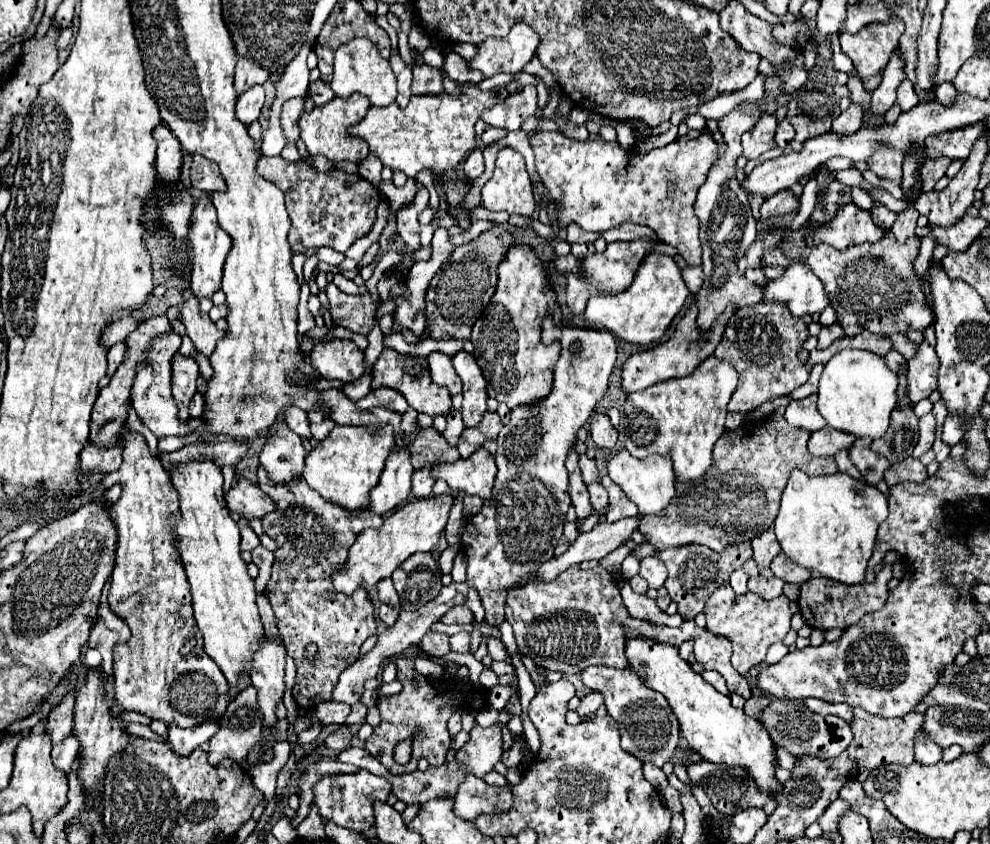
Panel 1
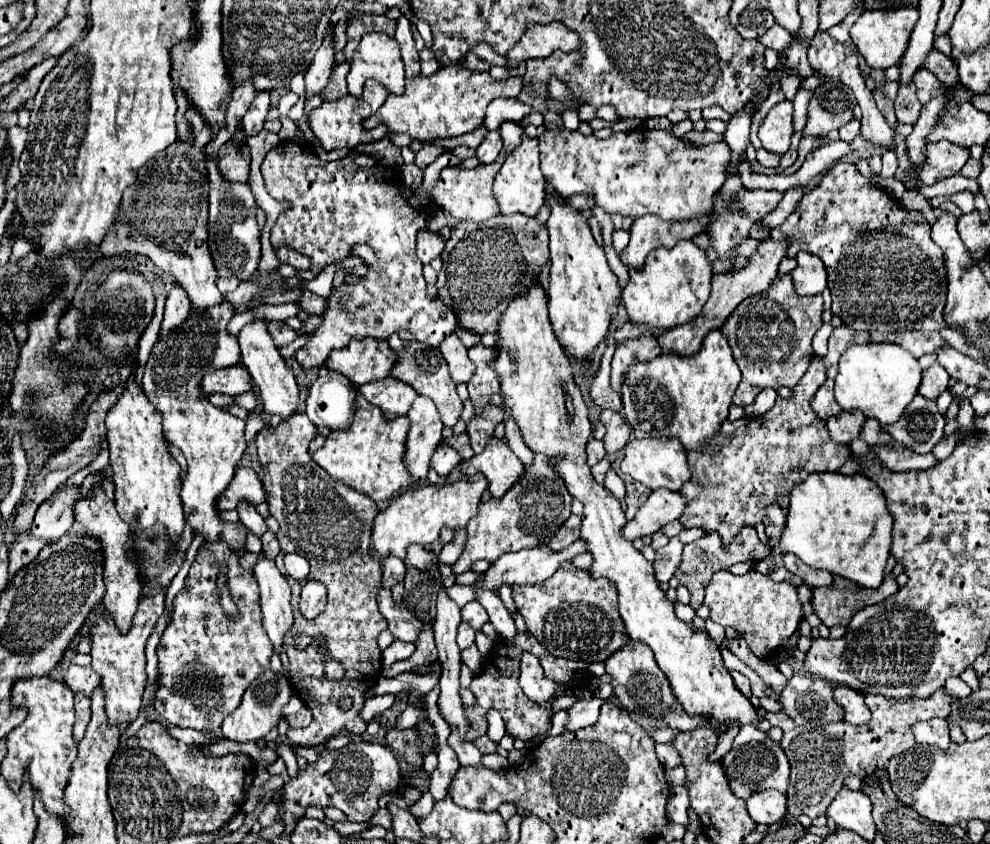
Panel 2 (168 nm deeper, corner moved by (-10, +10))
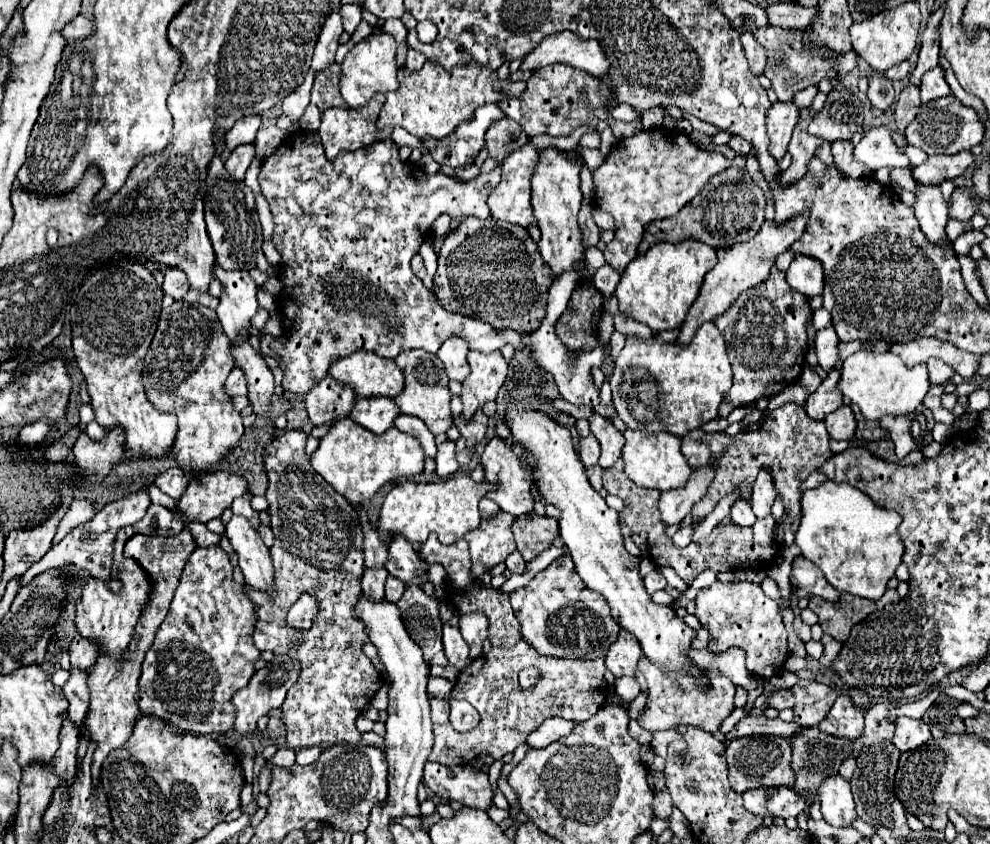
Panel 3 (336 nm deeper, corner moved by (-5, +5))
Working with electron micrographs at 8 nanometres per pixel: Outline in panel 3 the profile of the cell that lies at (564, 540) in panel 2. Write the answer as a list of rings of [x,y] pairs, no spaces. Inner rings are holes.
[[[528,514],[528,516],[520,516],[514,520],[514,540],[516,540],[516,548],[522,554],[522,558],[528,562],[532,558],[536,558],[538,554],[542,554],[546,548],[552,546],[552,540],[558,536],[558,520],[556,518],[542,518],[536,514]]]

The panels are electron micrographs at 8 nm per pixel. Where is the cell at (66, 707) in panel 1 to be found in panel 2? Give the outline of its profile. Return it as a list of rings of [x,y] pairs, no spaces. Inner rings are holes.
[[[71,665],[65,675],[65,685],[73,693],[93,693],[93,689],[99,685],[99,675],[89,667]]]

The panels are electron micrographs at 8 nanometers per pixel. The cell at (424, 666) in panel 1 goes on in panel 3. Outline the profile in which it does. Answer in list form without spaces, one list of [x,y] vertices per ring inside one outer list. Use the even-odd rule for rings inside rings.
[[[410,586],[398,600],[404,626],[410,638],[424,650],[428,664],[448,666],[442,650],[442,622],[438,614],[438,600],[424,594],[420,586]]]

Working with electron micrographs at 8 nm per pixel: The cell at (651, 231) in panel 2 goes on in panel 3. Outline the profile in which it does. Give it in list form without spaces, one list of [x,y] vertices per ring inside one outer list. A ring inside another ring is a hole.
[[[740,168],[724,170],[722,174],[710,178],[710,182],[702,188],[702,194],[698,194],[698,198],[688,202],[688,206],[682,208],[674,218],[650,222],[644,230],[638,254],[644,254],[650,246],[658,242],[680,242],[682,238],[702,240],[712,248],[746,242],[754,238],[754,234],[760,230],[764,222],[764,208],[766,208],[766,196],[762,188],[754,180],[750,180],[748,170]]]

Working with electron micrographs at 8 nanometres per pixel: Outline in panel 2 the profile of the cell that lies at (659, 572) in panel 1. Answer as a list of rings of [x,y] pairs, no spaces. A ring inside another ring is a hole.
[[[673,537],[665,547],[657,549],[653,567],[655,567],[655,579],[659,583],[669,581],[675,575],[679,561],[681,561],[681,549],[683,549],[683,543],[679,543],[677,537]]]

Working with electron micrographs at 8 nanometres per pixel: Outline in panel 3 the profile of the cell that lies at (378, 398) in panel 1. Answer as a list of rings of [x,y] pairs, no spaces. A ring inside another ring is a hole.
[[[358,398],[350,416],[356,424],[368,428],[374,434],[382,434],[394,426],[394,418],[400,414],[392,398]]]

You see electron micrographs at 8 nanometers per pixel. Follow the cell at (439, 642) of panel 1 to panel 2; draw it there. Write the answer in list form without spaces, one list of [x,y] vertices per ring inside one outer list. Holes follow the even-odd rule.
[[[383,587],[377,597],[379,597],[379,611],[387,619],[389,631],[393,633],[393,637],[401,639],[401,641],[415,643],[417,635],[423,631],[425,623],[417,621],[417,617],[407,607],[403,607],[403,603],[395,603],[391,599],[389,589]]]

